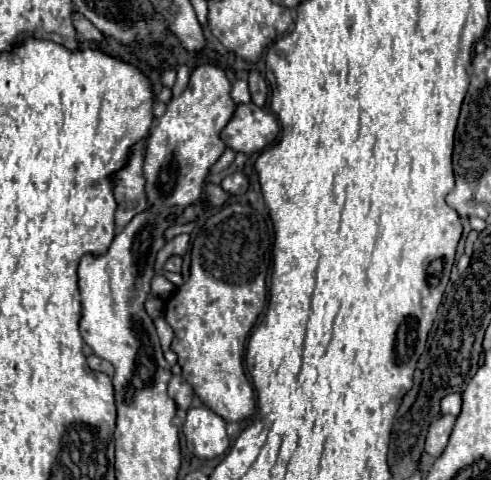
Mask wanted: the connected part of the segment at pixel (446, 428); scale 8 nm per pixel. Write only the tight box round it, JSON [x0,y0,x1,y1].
[426,415,456,457]

